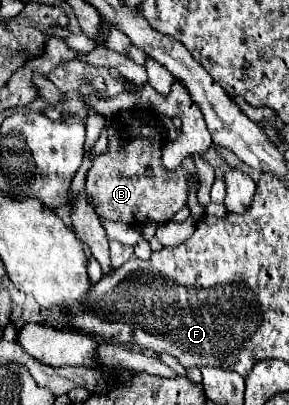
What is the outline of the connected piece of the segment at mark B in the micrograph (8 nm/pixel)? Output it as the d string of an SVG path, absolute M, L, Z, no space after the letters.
M124 111L118 115L118 127L122 137L128 139L124 149L118 147L120 137L110 137L110 149L106 155L94 159L94 165L88 169L86 193L96 205L96 213L110 221L122 221L128 225L140 227L146 221L168 223L176 211L186 207L188 201L188 175L196 173L194 163L182 163L176 171L166 171L160 165L160 147L164 143L162 131L156 127L154 113L146 111Z

